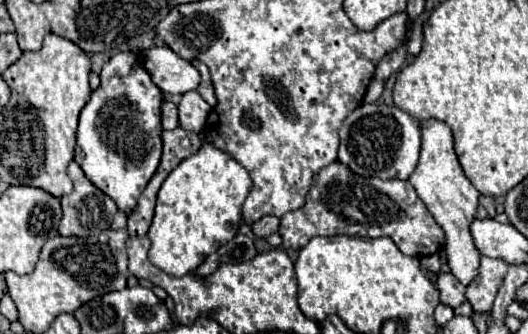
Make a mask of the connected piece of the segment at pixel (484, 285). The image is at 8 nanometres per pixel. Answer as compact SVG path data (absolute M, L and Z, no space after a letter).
M487 256L481 258L479 274L467 286L467 294L465 294L475 312L487 314L491 310L499 284L503 282L503 276L507 274L507 268L509 268L509 264L499 258L487 258Z

